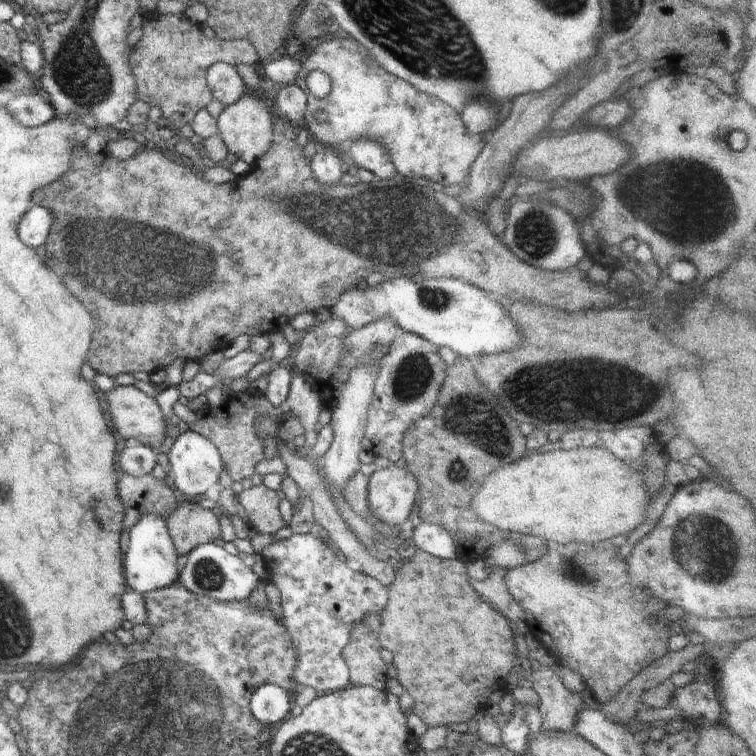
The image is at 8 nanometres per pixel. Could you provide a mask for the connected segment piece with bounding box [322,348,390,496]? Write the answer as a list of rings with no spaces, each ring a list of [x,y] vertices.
[[[386,348],[384,352],[380,352],[378,358],[370,360],[370,364],[360,364],[360,368],[352,370],[347,384],[341,387],[338,398],[333,406],[332,428],[334,428],[334,440],[332,446],[323,454],[324,456],[324,476],[330,480],[330,484],[334,486],[334,494],[342,494],[342,488],[348,484],[346,480],[350,480],[356,472],[359,472],[361,466],[358,454],[363,449],[360,441],[364,438],[364,428],[366,428],[366,416],[368,416],[368,406],[374,394],[374,386],[376,386],[376,378],[380,374],[382,368],[382,360],[386,358],[390,348]]]

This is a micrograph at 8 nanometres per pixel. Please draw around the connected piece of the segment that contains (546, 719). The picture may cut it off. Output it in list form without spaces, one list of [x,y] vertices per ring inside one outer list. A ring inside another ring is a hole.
[[[545,665],[540,670],[533,670],[531,680],[539,696],[541,732],[556,730],[573,734],[576,716],[586,705],[582,694],[566,689],[560,676]]]

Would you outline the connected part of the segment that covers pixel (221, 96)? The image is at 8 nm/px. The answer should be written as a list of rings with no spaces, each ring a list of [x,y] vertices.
[[[216,62],[206,72],[206,82],[212,96],[218,102],[231,105],[238,102],[245,94],[246,85],[236,70],[228,62]]]

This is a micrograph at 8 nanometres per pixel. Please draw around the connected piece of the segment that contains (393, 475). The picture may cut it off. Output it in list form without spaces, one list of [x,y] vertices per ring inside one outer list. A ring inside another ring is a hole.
[[[400,463],[379,469],[368,476],[370,510],[378,520],[399,529],[411,517],[416,494],[419,494],[418,483],[414,478],[416,473]]]

